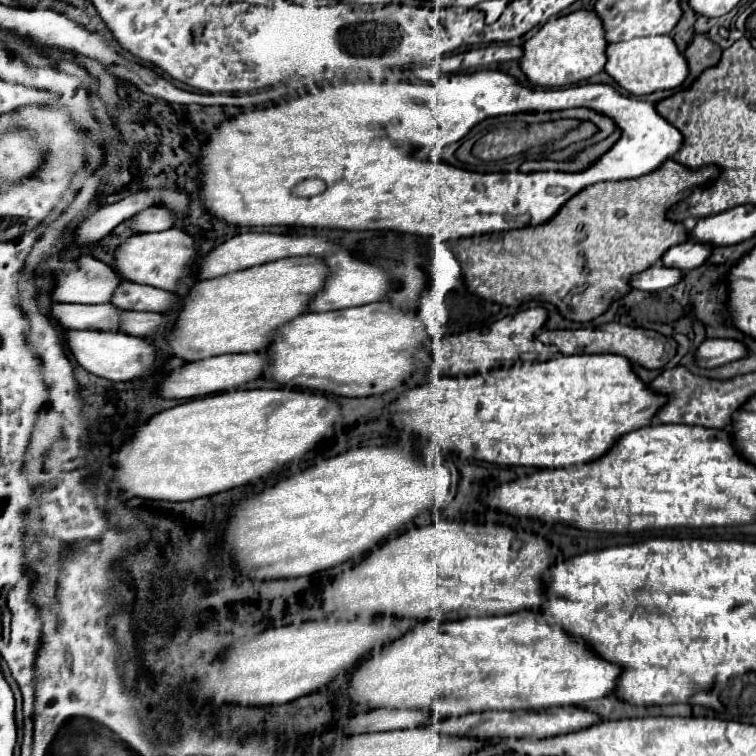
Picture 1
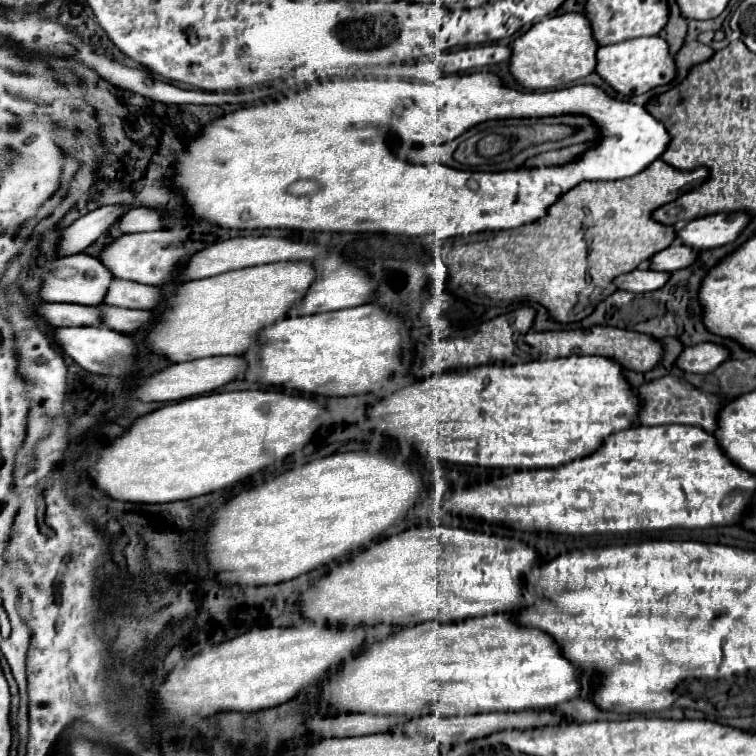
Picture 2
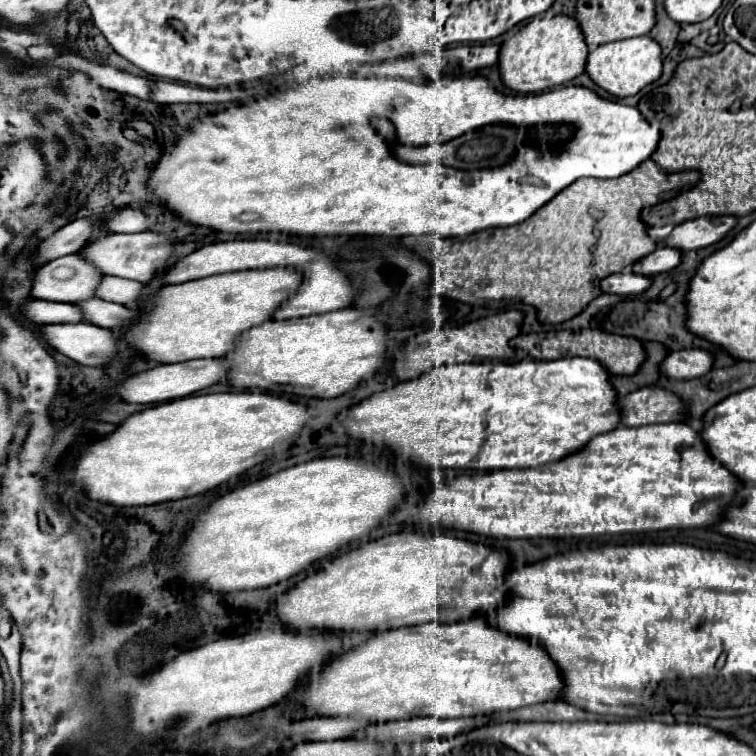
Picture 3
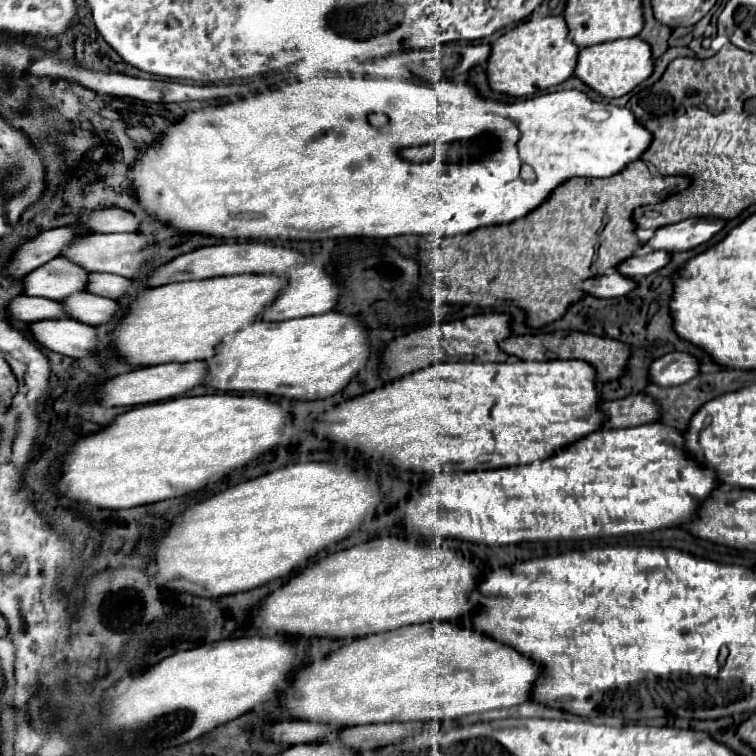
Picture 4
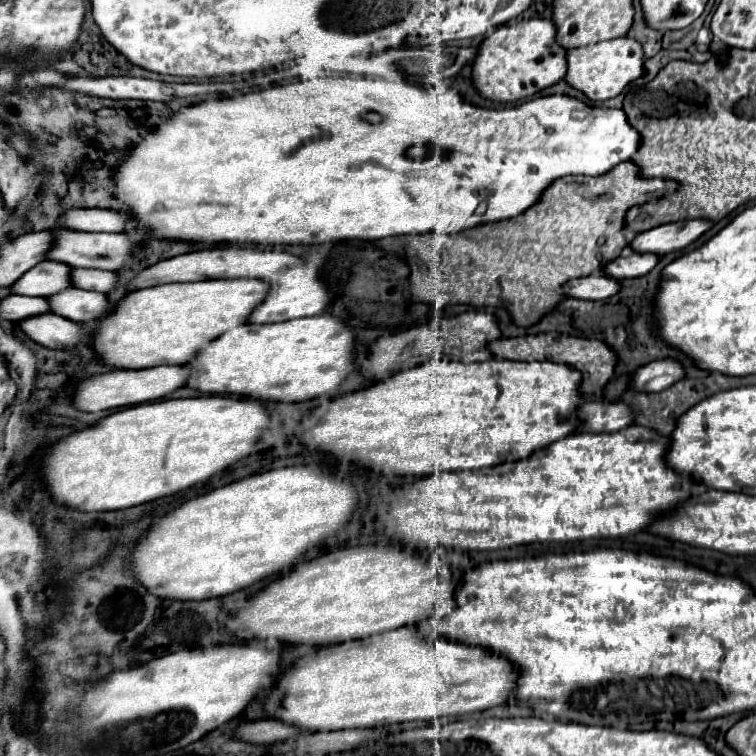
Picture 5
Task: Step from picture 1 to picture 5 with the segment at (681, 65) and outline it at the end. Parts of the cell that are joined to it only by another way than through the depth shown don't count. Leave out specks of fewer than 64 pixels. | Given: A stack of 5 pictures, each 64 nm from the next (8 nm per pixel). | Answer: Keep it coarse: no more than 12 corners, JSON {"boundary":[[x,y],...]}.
{"boundary":[[634,38],[568,50],[566,82],[616,98],[644,76]]}

